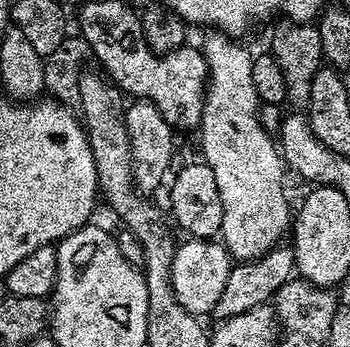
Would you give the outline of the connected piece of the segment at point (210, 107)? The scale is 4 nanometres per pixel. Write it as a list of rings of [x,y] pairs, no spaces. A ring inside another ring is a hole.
[[[226,33],[207,35],[202,52],[208,64],[208,83],[198,126],[201,158],[213,172],[222,199],[219,236],[224,248],[233,260],[256,260],[287,236],[292,223],[292,206],[284,191],[286,167],[275,140],[260,122],[262,102],[251,75],[253,54]]]

